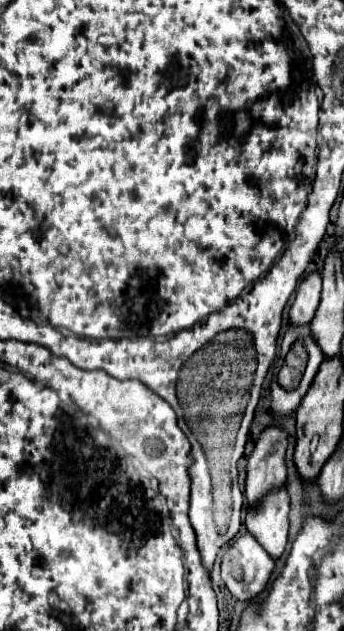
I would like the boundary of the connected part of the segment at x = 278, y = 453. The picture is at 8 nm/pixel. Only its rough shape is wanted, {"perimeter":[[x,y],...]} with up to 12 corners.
{"perimeter":[[261,432],[247,462],[245,496],[255,504],[285,484],[287,432]]}

